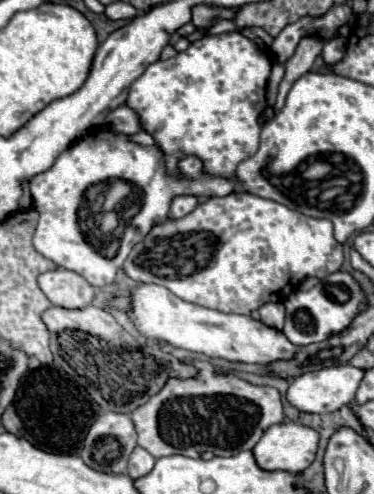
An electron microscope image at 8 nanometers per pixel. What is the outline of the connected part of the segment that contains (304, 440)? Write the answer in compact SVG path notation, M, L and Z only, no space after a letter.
M282 422L282 424L270 426L252 452L262 470L286 470L286 472L298 474L314 462L316 450L318 450L318 440L320 440L320 436L312 428L296 424L296 422Z

